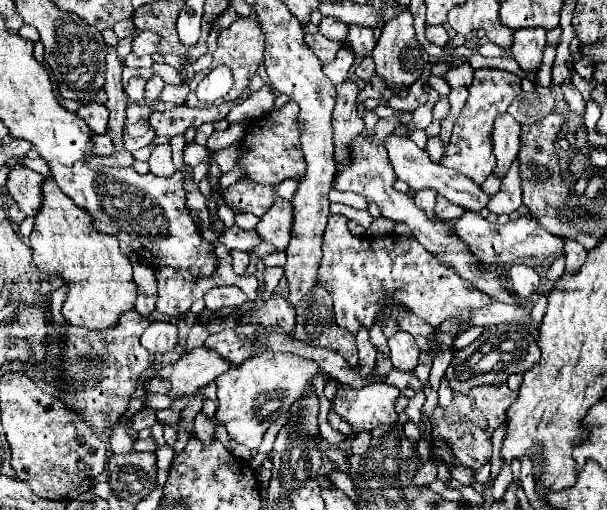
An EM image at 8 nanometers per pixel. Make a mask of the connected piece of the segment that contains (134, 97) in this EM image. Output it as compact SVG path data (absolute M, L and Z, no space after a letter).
M134 77L130 79L128 87L124 89L126 95L128 95L128 99L130 101L142 101L144 99L144 85L146 85L146 80L143 78Z

